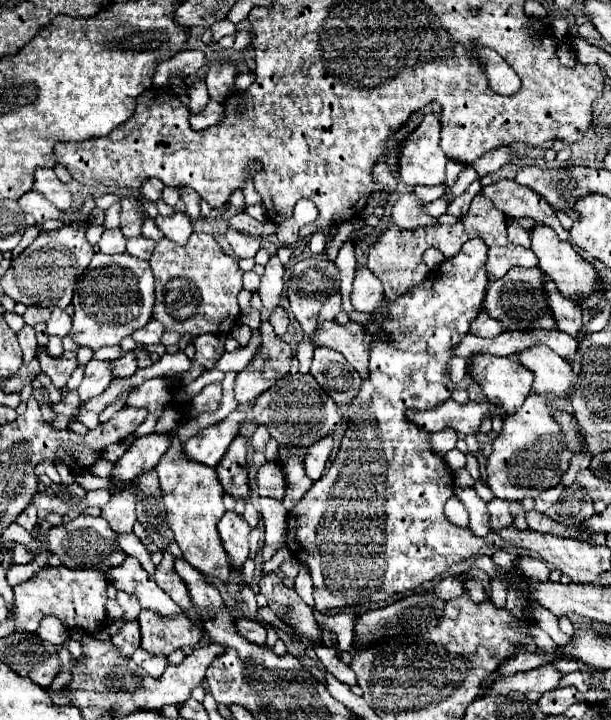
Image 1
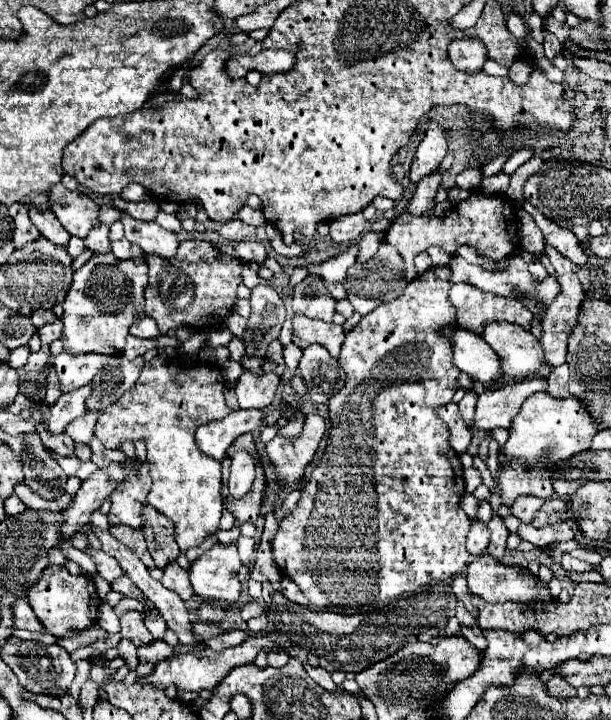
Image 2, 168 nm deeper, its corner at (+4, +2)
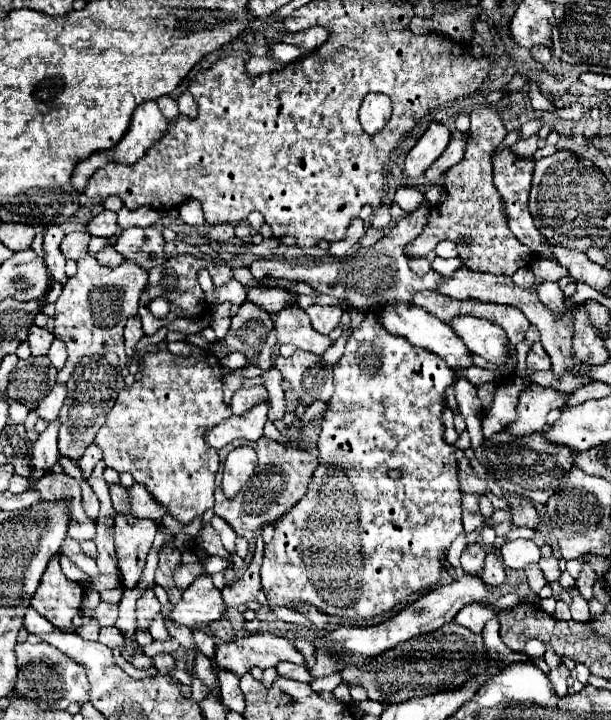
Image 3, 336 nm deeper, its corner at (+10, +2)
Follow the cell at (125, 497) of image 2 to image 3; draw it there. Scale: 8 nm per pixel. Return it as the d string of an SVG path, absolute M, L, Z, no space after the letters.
M134 484L128 490L128 498L130 498L130 510L132 516L136 518L150 518L150 520L160 520L166 514L166 508L160 506L148 492L144 486Z

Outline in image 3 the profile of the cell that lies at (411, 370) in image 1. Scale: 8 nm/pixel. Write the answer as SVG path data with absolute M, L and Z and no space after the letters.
M370 312L362 320L360 328L348 338L346 350L340 358L340 362L334 366L334 394L328 402L328 410L320 424L320 438L318 438L318 468L312 474L308 492L304 498L292 506L278 522L276 532L270 544L264 546L264 562L260 568L262 576L262 588L266 592L270 608L276 606L290 606L294 602L310 602L324 614L332 614L338 618L374 618L384 614L386 610L394 608L398 602L404 600L404 596L410 596L420 590L428 590L438 584L440 574L446 570L446 552L450 544L456 540L456 536L464 530L462 528L462 512L460 512L460 484L458 484L458 466L454 456L454 446L444 442L444 424L442 424L442 412L448 408L444 402L446 388L456 382L456 372L440 358L438 354L432 354L424 348L412 346L406 338L388 334L384 330L384 324L380 322L380 316Z

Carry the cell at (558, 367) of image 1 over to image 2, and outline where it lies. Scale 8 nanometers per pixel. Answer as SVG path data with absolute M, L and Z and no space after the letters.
M484 322L482 338L498 354L502 372L508 378L528 378L544 364L544 354L538 338L512 322Z

